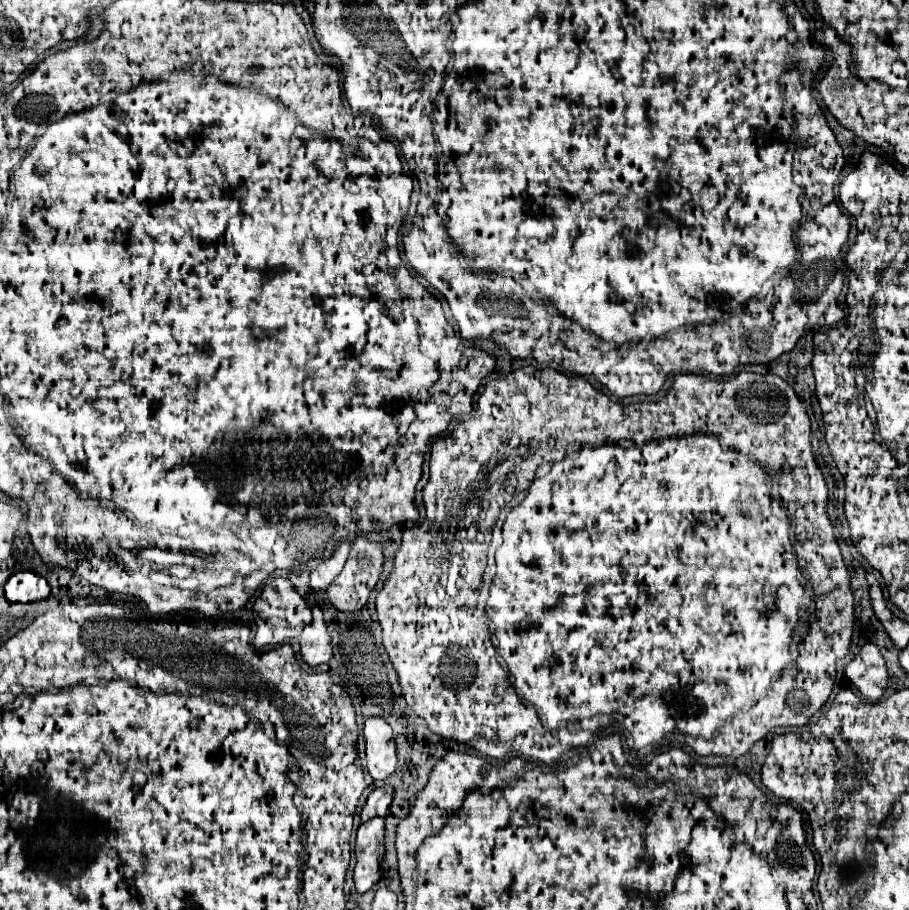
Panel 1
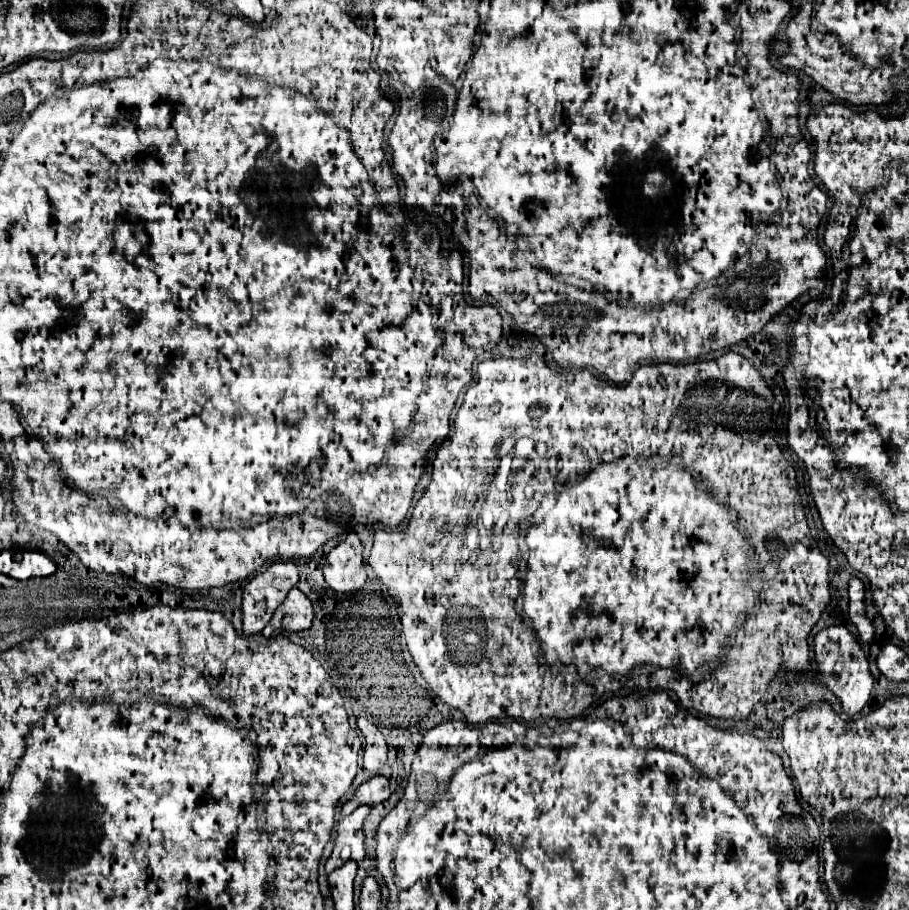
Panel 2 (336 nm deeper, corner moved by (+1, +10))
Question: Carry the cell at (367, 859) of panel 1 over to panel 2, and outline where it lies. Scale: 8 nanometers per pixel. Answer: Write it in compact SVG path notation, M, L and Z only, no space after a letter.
M358 806L350 816L344 816L338 822L338 836L334 850L330 858L326 860L326 872L336 870L348 860L364 860L366 850L364 850L364 832L362 832L362 822L368 816L370 808L368 806Z

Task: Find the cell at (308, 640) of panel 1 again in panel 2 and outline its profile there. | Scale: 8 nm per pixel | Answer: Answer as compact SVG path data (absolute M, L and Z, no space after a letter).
M298 588L290 590L282 606L274 612L274 618L270 620L272 630L292 630L300 632L312 626L314 612L312 612L312 602L308 600L306 594L302 594Z

